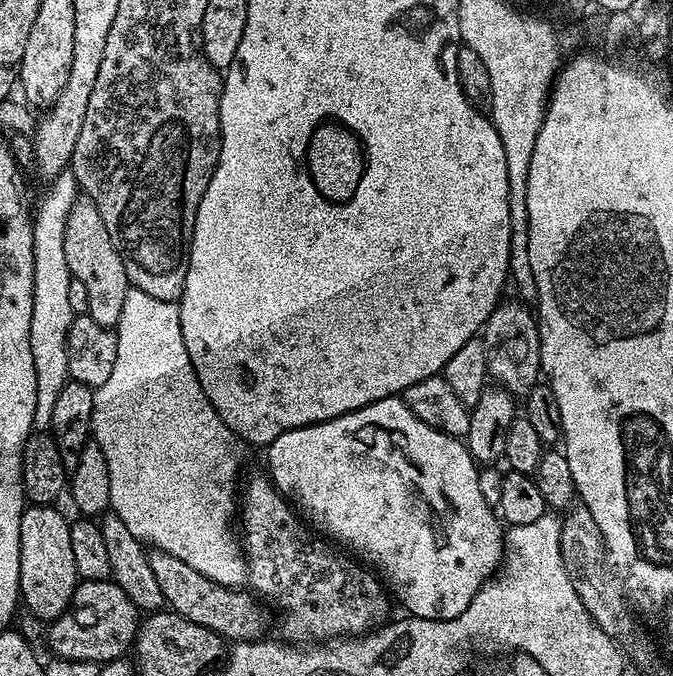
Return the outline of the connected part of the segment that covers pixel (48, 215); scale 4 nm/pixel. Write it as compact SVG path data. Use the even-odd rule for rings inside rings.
M70 171L59 172L44 192L40 205L34 208L34 310L30 314L30 354L34 354L36 405L34 425L48 430L52 426L54 402L69 382L68 331L74 319L70 310L70 266L66 266L66 218L70 218L72 203L78 199L76 176Z

